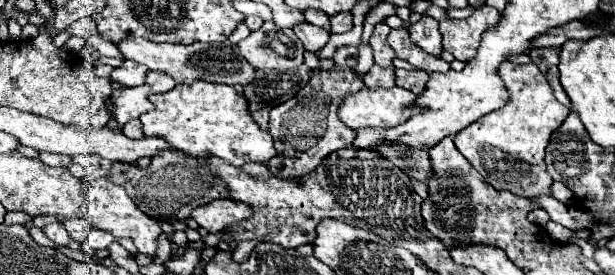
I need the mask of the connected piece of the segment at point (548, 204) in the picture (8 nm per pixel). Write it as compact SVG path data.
M537 197L537 199L533 199L533 201L535 201L539 207L543 207L543 209L551 215L553 221L557 221L557 223L569 227L569 229L577 229L577 227L579 227L577 219L571 217L569 207L567 207L565 203L561 203L561 201L557 201L555 197Z

